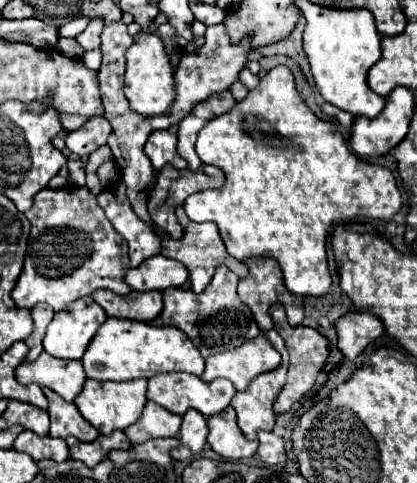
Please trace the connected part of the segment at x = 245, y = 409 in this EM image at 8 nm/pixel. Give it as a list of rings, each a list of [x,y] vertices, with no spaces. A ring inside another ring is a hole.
[[[275,329],[265,331],[264,334],[272,342],[274,348],[281,354],[282,364],[280,364],[276,370],[272,370],[272,372],[260,374],[256,380],[250,382],[248,390],[238,392],[238,394],[232,398],[232,408],[234,408],[236,414],[238,414],[238,426],[240,426],[240,430],[244,432],[244,436],[246,436],[248,440],[256,440],[258,430],[272,430],[272,428],[274,428],[276,414],[274,414],[274,410],[272,410],[272,404],[274,404],[276,396],[280,394],[280,390],[282,390],[284,382],[286,382],[288,370],[288,351],[283,338]]]

